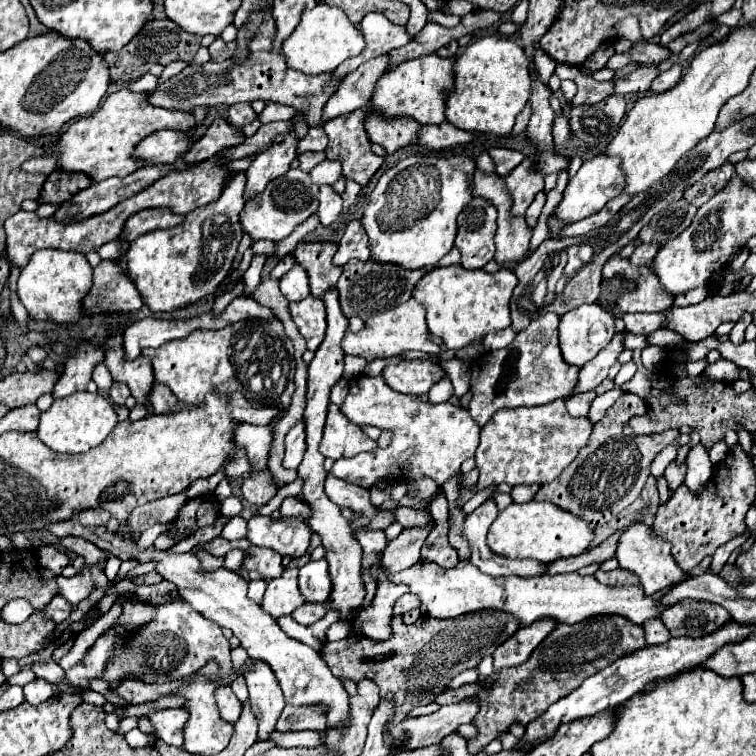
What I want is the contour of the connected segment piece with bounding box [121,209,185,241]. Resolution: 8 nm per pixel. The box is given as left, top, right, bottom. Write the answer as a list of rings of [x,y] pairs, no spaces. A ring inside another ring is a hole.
[[[145,209],[141,213],[135,213],[133,217],[127,219],[127,225],[123,227],[121,239],[125,241],[133,241],[135,237],[149,233],[149,231],[157,231],[157,229],[169,229],[175,227],[183,221],[183,215],[175,215],[169,209]]]

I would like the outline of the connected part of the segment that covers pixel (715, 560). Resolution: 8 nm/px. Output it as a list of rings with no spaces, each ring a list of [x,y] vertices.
[[[747,529],[747,531],[743,533],[743,535],[735,537],[731,541],[725,543],[725,545],[719,547],[713,554],[709,571],[712,574],[717,575],[727,562],[732,551],[735,548],[740,547],[751,536],[751,534],[752,532],[749,529]]]

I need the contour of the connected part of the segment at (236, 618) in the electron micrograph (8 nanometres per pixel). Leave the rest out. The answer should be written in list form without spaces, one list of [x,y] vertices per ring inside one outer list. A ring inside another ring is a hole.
[[[63,521],[55,523],[49,527],[53,537],[67,537],[67,535],[77,535],[83,537],[91,543],[95,543],[99,549],[111,551],[111,555],[119,557],[121,561],[127,559],[139,559],[141,563],[147,561],[157,561],[157,573],[163,575],[163,579],[175,583],[179,595],[191,603],[195,611],[205,615],[207,619],[215,621],[221,627],[227,627],[235,633],[235,637],[241,641],[241,647],[249,653],[249,657],[267,661],[271,665],[275,677],[279,679],[279,685],[283,689],[283,697],[287,705],[325,705],[325,719],[327,719],[327,729],[339,729],[351,725],[351,709],[349,709],[349,693],[345,691],[343,683],[339,677],[331,673],[323,657],[313,651],[309,645],[287,637],[277,621],[261,611],[261,607],[247,597],[247,581],[239,577],[239,573],[229,571],[229,569],[217,569],[213,573],[205,573],[199,565],[199,559],[195,551],[181,553],[181,555],[171,555],[167,551],[155,551],[153,547],[145,551],[137,551],[133,541],[123,539],[121,535],[113,535],[107,531],[107,527],[81,527],[75,525],[73,521]]]

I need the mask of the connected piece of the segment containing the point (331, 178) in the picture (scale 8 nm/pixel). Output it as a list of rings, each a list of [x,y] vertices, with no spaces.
[[[321,161],[319,165],[315,165],[309,171],[309,177],[315,185],[323,185],[329,183],[333,185],[339,177],[341,177],[341,169],[339,169],[339,161]]]

